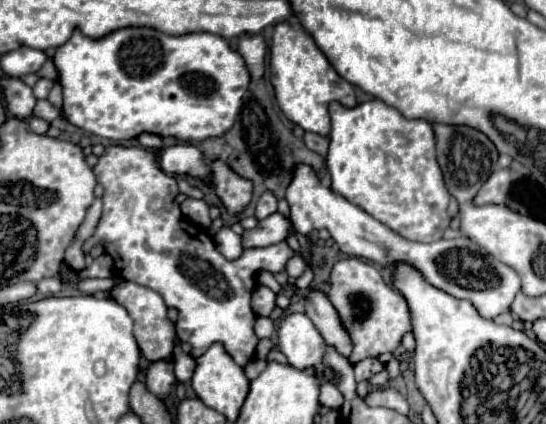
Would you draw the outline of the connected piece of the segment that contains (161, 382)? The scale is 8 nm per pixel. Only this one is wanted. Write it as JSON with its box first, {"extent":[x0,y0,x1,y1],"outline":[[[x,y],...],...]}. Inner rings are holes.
{"extent":[145,361,175,399],"outline":[[[157,361],[151,363],[147,369],[147,381],[145,381],[147,389],[151,393],[155,393],[155,397],[159,399],[167,399],[173,385],[175,385],[175,375],[173,375],[173,363],[165,363],[165,361]]]}

